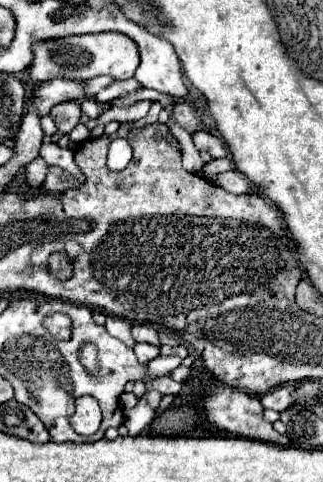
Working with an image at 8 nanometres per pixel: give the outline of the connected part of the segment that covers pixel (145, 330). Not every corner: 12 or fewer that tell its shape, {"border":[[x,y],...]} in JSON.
{"border":[[134,325],[136,343],[160,345],[158,333],[150,325]]}

